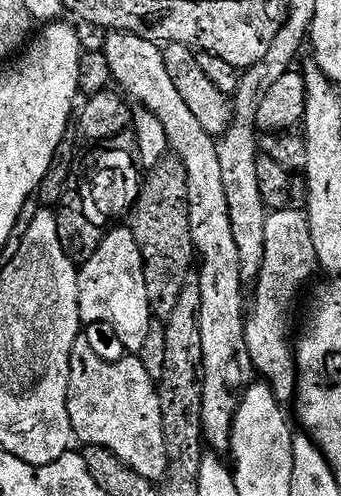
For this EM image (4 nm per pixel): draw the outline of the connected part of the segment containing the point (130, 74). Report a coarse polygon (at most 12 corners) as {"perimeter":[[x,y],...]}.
{"perimeter":[[110,32],[116,88],[155,115],[187,179],[199,258],[201,436],[230,452],[255,381],[217,141],[162,46]]}

